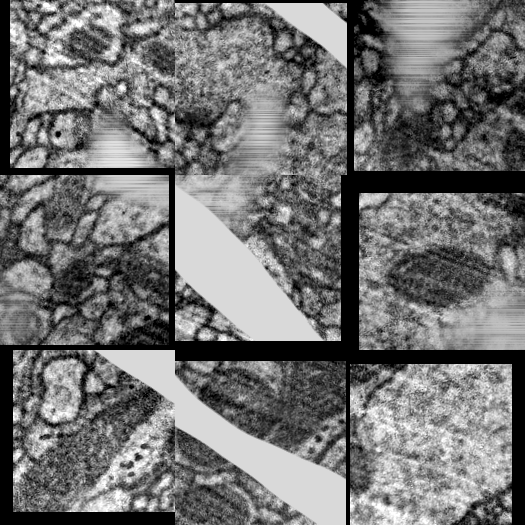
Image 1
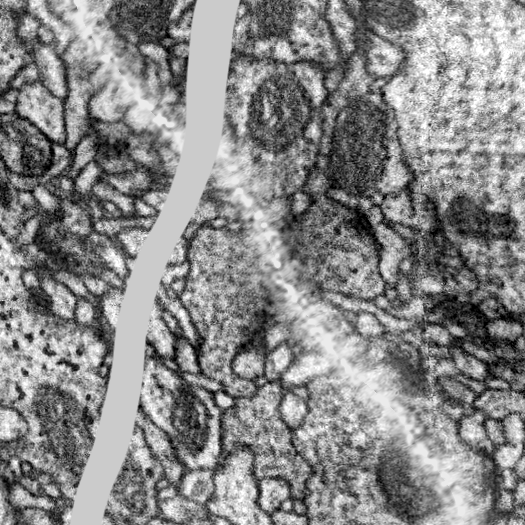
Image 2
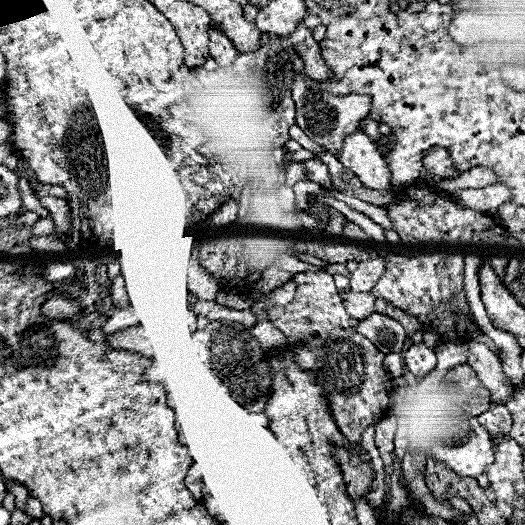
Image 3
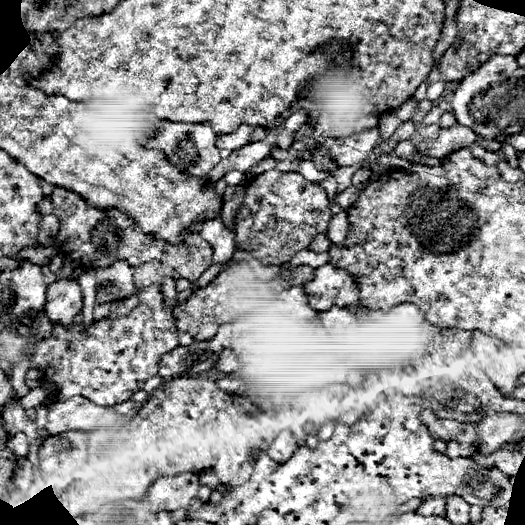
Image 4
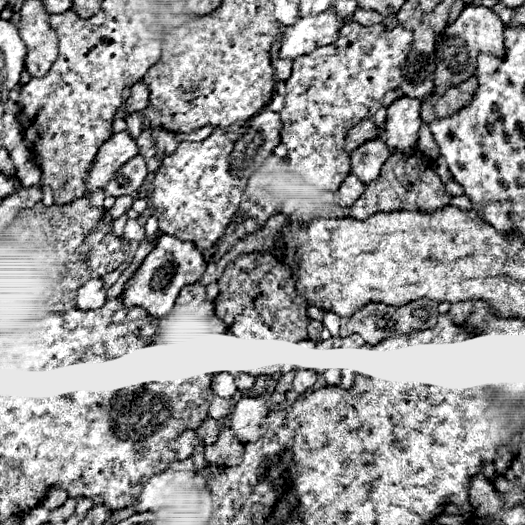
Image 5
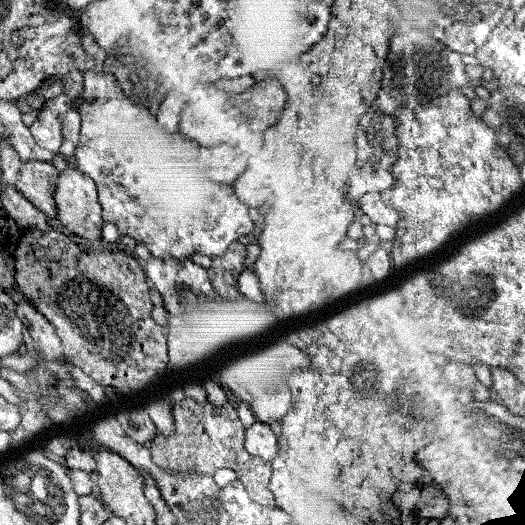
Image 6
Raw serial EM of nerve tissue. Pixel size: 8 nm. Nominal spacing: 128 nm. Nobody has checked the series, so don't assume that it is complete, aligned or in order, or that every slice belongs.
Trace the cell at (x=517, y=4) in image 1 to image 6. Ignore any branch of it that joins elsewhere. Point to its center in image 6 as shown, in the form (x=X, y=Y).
(x=376, y=139)

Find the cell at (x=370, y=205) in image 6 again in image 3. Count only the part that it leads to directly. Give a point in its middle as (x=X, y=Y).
(x=135, y=337)

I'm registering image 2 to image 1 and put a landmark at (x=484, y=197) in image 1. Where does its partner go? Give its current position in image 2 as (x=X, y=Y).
(x=332, y=414)

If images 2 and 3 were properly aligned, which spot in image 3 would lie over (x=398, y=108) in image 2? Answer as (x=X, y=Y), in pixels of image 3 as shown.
(x=176, y=440)

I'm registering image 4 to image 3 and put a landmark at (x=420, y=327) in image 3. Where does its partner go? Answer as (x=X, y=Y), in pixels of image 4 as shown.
(x=95, y=330)

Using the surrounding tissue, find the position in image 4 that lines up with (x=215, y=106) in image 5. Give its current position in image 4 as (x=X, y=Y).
(x=218, y=409)

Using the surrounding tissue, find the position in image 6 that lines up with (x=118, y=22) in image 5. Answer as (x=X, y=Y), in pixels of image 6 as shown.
(x=32, y=384)

